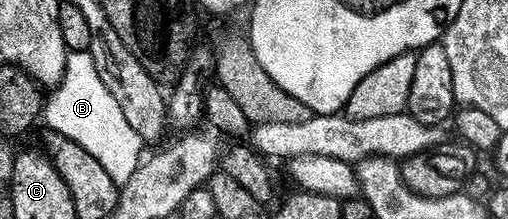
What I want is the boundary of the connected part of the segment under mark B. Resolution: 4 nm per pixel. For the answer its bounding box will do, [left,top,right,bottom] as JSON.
[43,51,145,187]

